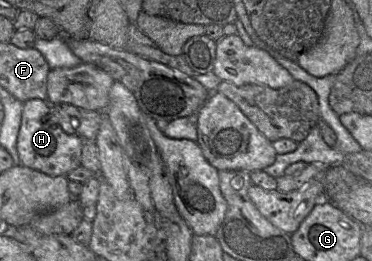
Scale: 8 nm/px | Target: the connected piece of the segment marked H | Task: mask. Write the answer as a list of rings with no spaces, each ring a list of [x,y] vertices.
[[[30,99],[23,103],[21,125],[17,138],[20,164],[51,176],[66,176],[81,166],[84,140],[78,134],[63,131],[53,116],[51,104],[42,99]]]

